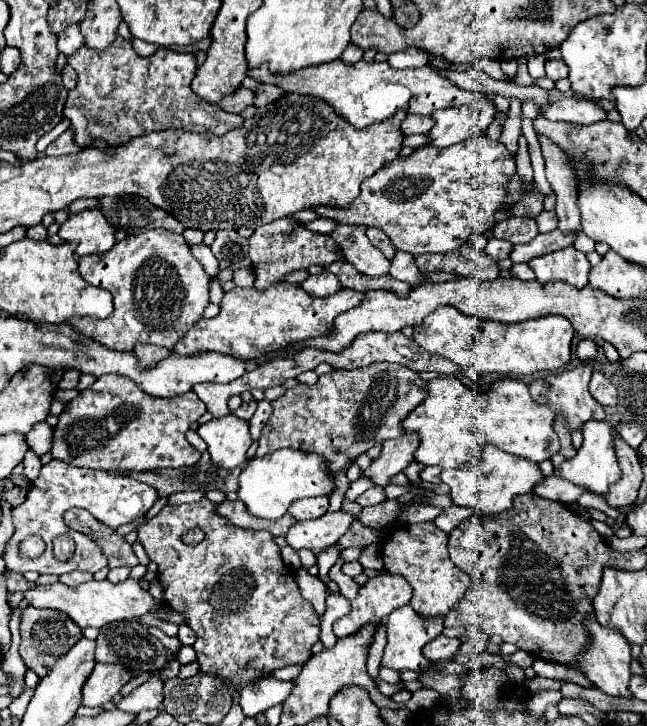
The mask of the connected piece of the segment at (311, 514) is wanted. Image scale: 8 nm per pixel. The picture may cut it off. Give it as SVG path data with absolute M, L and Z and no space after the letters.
M310 497L310 499L298 499L288 507L288 513L296 519L314 519L322 517L328 511L328 497Z

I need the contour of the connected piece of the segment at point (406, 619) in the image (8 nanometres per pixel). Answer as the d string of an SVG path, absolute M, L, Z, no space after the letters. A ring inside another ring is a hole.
M406 605L406 607L402 607L402 609L388 615L386 627L388 627L388 643L386 643L386 649L384 649L382 665L390 667L398 673L404 671L404 669L416 669L418 673L422 673L424 669L428 669L430 661L422 655L422 647L442 633L442 629L444 629L442 619L438 619L438 617L434 617L434 619L420 617L418 613L414 613L414 609L410 605Z

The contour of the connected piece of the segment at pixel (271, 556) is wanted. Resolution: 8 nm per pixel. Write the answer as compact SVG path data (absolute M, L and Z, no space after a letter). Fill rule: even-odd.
M206 497L196 501L196 503L184 503L184 505L166 505L156 517L148 519L146 523L138 525L136 527L136 533L138 533L138 541L144 545L150 561L154 561L158 565L158 581L160 585L164 587L164 601L166 605L170 605L172 609L180 611L184 617L186 617L186 623L192 627L192 631L196 633L196 643L194 643L194 649L198 653L198 643L200 643L200 671L202 673L214 673L222 679L226 679L230 683L232 689L236 691L242 691L248 683L252 681L258 681L266 675L270 675L274 669L280 669L280 667L286 667L286 665L304 665L310 655L312 655L312 645L318 641L318 633L320 633L320 615L314 611L312 603L308 603L302 595L300 595L300 589L296 585L296 579L294 575L290 573L290 569L284 565L282 557L280 557L280 547L276 545L274 541L274 535L270 535L268 531L250 531L250 529L238 529L238 527L230 527L230 523L226 523L226 519L218 519L218 515L214 515L214 503L208 501ZM188 531L204 531L204 539L198 543L198 545L186 545L182 541L182 537L188 533Z

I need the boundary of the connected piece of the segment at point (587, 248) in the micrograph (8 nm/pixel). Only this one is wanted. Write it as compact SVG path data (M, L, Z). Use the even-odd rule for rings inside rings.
M579 231L573 246L575 249L582 251L585 254L595 250L595 242L582 231Z

